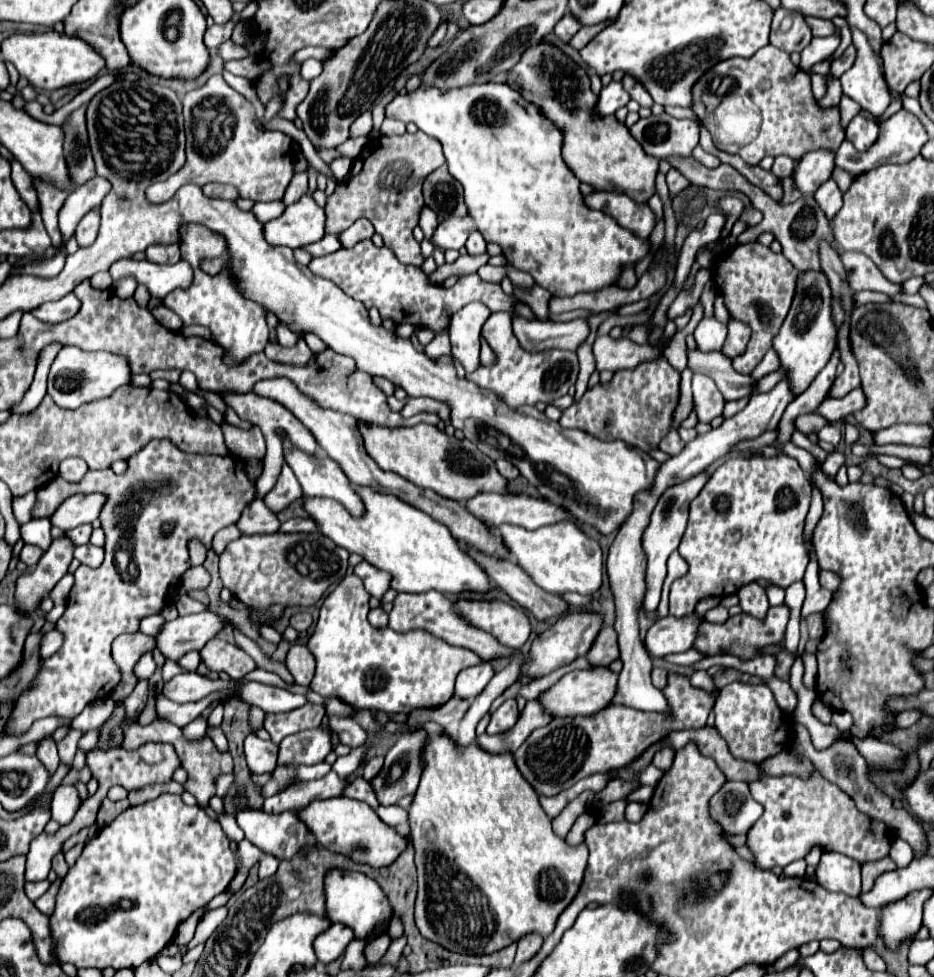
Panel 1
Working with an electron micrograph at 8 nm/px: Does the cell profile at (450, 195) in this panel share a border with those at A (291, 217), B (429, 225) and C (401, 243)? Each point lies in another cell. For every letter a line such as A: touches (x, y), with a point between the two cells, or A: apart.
A: apart
B: touches (432, 210)
C: touches (423, 181)

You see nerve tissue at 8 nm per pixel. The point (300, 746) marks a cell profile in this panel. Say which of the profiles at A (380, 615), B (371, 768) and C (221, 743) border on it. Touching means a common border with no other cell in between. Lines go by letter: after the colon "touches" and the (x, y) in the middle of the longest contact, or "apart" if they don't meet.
A: apart
B: apart
C: apart

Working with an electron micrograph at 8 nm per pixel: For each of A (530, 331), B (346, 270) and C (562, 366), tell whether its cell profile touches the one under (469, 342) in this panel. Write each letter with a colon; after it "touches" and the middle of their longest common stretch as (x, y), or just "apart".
A: apart
B: touches (464, 306)
C: touches (484, 322)

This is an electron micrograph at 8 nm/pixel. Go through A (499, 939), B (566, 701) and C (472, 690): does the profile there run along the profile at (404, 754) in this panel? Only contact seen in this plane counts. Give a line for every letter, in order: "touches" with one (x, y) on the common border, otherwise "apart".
A: touches (423, 767)
B: apart
C: apart

